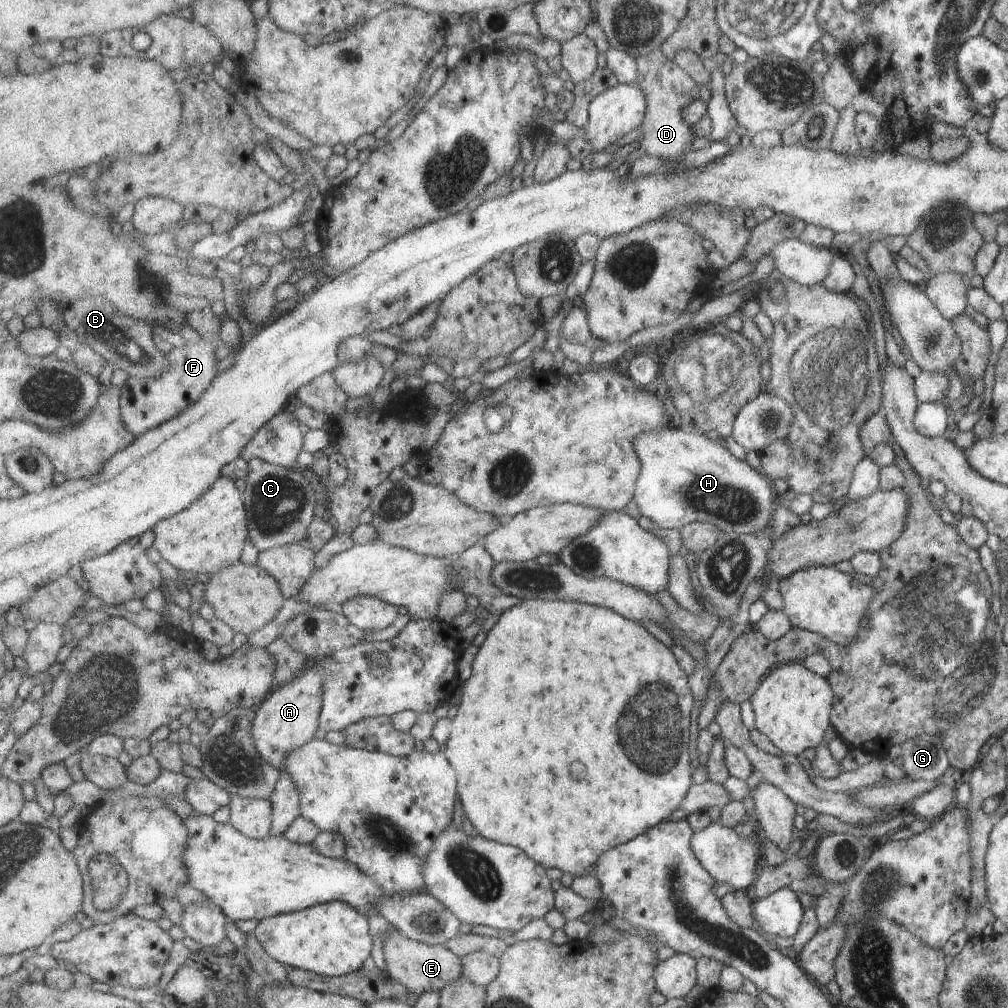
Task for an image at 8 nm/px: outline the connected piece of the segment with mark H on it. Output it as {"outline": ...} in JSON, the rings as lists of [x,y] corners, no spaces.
{"outline":[[[688,425],[682,426],[680,428],[675,426],[672,428],[672,426],[670,426],[663,431],[644,434],[642,438],[638,438],[638,440],[636,440],[635,446],[644,464],[641,477],[638,481],[635,500],[637,501],[641,514],[655,521],[656,524],[658,524],[658,526],[661,528],[665,528],[666,530],[672,530],[672,528],[676,528],[676,530],[681,531],[690,523],[703,522],[717,526],[723,533],[755,535],[756,532],[766,532],[768,526],[771,524],[771,518],[773,517],[773,512],[778,503],[777,493],[774,491],[772,480],[769,479],[762,471],[758,472],[754,468],[750,467],[750,465],[748,465],[745,460],[743,461],[739,458],[734,458],[734,455],[730,454],[727,448],[724,448],[722,444],[718,444],[718,440],[708,439],[705,433],[690,432]]]}

